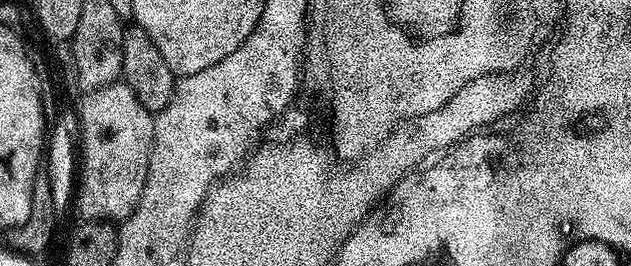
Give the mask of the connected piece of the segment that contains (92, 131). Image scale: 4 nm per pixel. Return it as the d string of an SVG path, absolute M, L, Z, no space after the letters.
M123 83L107 85L102 89L85 92L79 98L78 141L84 144L84 162L78 165L78 192L74 197L75 208L80 208L83 220L88 223L119 223L128 218L138 207L146 187L148 164L154 144L154 115L138 103L138 95Z

